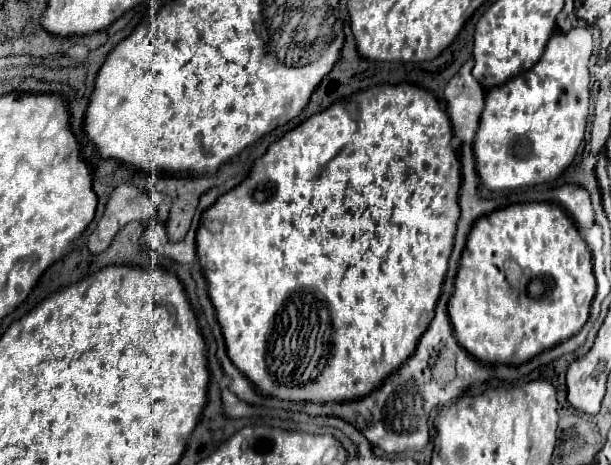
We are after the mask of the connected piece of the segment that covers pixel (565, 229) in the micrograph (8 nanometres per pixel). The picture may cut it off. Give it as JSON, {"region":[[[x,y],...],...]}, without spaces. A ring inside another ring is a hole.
{"region":[[[547,202],[515,204],[481,216],[469,232],[455,278],[455,292],[449,300],[449,318],[457,342],[473,358],[485,364],[515,366],[573,338],[589,318],[593,296],[595,276],[591,254],[567,214]],[[515,270],[519,272],[519,284],[513,288],[507,272]]]}

